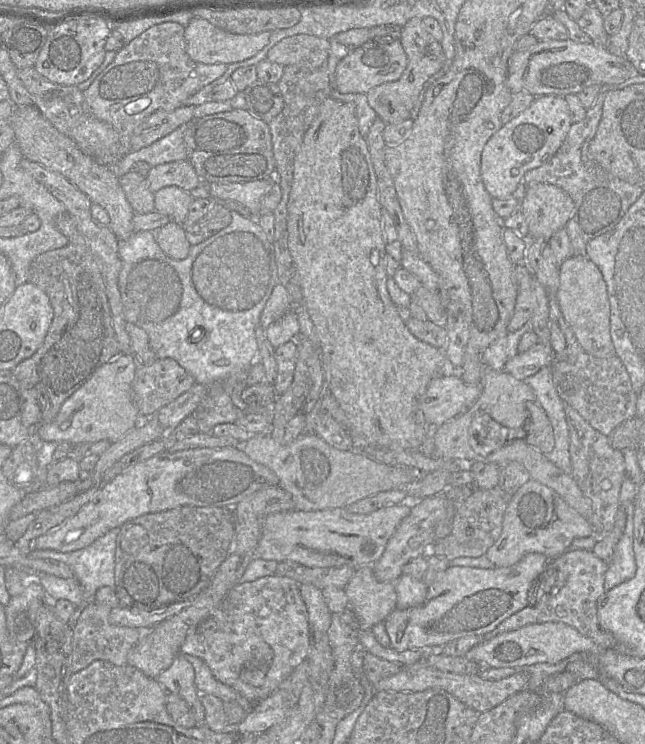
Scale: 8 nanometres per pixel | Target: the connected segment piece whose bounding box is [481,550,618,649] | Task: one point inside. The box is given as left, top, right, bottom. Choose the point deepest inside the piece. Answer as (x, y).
(567, 591)

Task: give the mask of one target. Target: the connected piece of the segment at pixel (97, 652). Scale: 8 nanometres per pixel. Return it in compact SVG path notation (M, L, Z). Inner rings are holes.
M108 586L99 588L93 601L84 605L73 627L70 662L72 673L85 669L96 660L107 661L116 666L127 665L129 652L153 631L154 627L127 627L111 624L109 614L118 607L120 602L116 590Z

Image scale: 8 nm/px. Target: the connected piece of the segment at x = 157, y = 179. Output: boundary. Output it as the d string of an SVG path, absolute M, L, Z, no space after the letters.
M188 159L154 166L146 178L153 193L168 186L176 186L190 193L202 183Z

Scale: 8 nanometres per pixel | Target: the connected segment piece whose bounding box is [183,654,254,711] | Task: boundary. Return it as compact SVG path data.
M184 654L184 659L188 661L195 672L195 687L199 693L210 694L221 699L224 704L237 702L249 711L253 708L254 704L245 700L235 691L232 687L218 681L212 674L208 665L200 658Z

